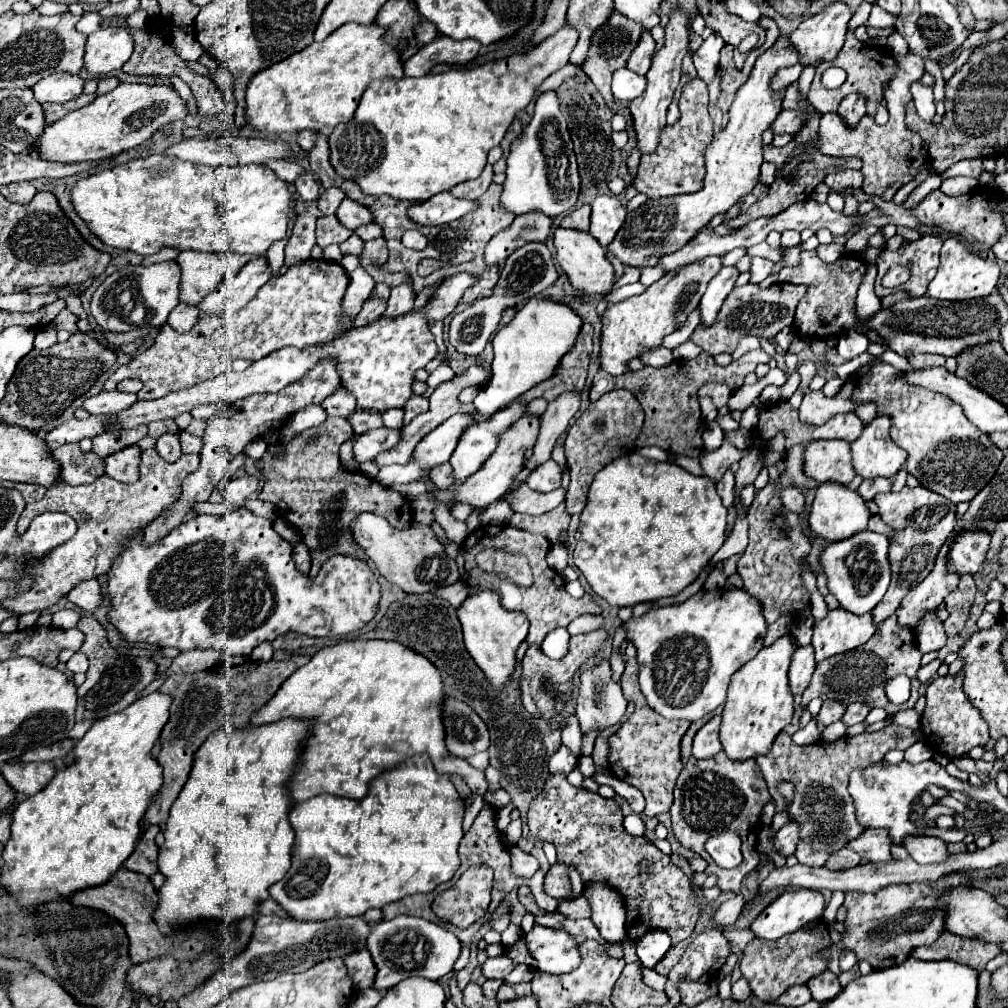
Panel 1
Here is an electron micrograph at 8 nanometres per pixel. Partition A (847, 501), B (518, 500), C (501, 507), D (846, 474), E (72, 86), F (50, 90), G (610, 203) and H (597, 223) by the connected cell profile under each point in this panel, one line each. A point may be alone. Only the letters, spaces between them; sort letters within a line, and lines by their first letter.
A
B
C
D
E F
G H

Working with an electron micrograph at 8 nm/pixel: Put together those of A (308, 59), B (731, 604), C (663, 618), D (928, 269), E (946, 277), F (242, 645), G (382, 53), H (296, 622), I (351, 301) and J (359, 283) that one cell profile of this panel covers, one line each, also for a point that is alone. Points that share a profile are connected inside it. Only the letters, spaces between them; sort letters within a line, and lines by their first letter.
A G
B C
D
E
F H
I J

